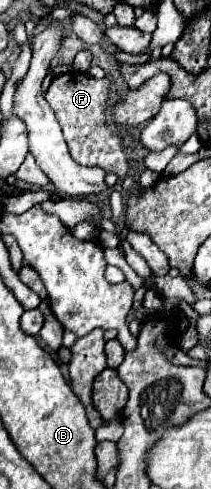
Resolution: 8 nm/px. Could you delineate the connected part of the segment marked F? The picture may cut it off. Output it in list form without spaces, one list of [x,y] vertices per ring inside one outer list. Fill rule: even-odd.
[[[69,71],[63,75],[57,75],[47,93],[45,99],[55,111],[55,117],[63,129],[63,137],[67,141],[71,157],[85,167],[101,167],[107,173],[115,173],[119,179],[123,179],[129,171],[129,161],[125,157],[125,147],[121,141],[121,135],[107,123],[107,105],[109,105],[109,93],[111,93],[111,79],[93,79],[87,73]]]

